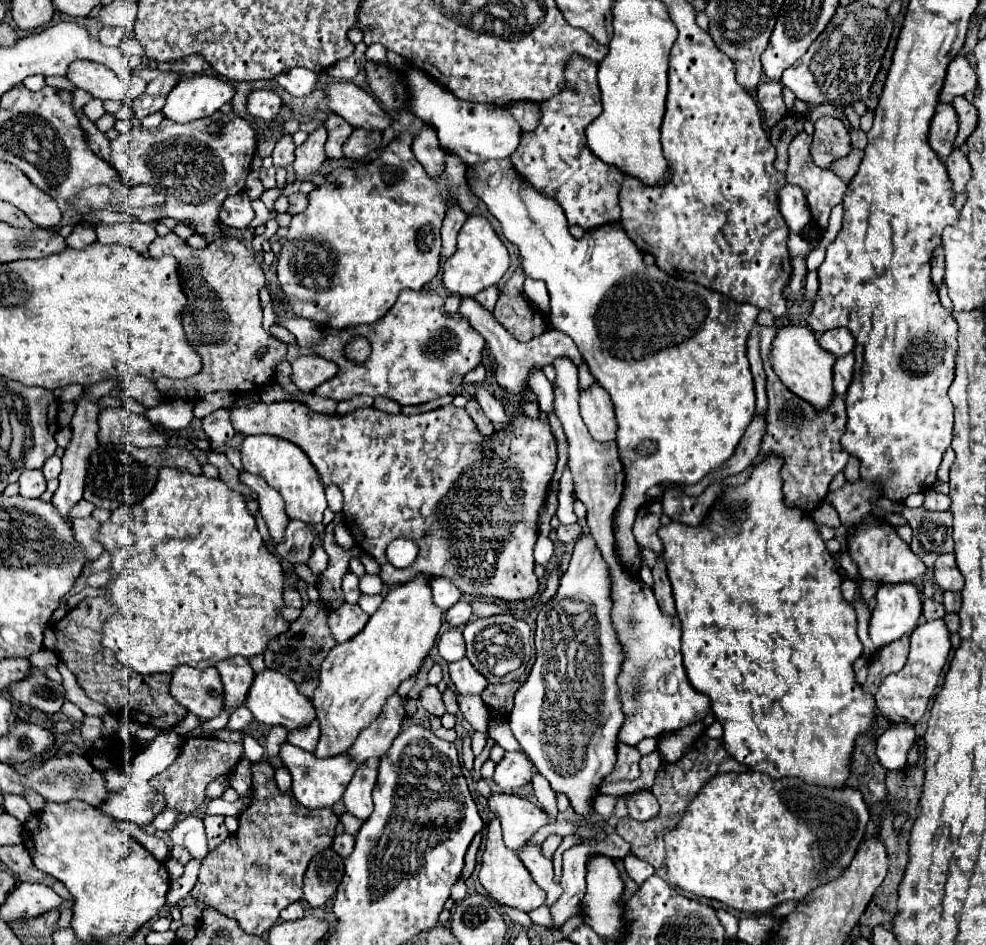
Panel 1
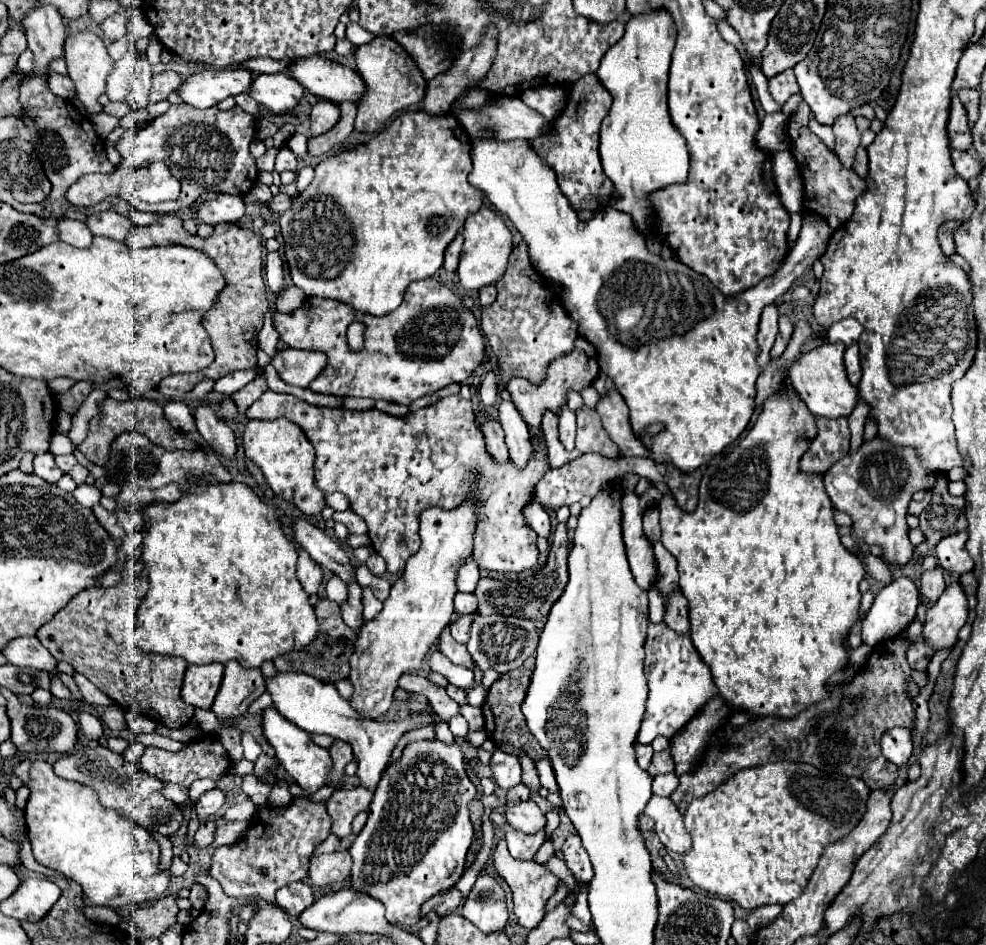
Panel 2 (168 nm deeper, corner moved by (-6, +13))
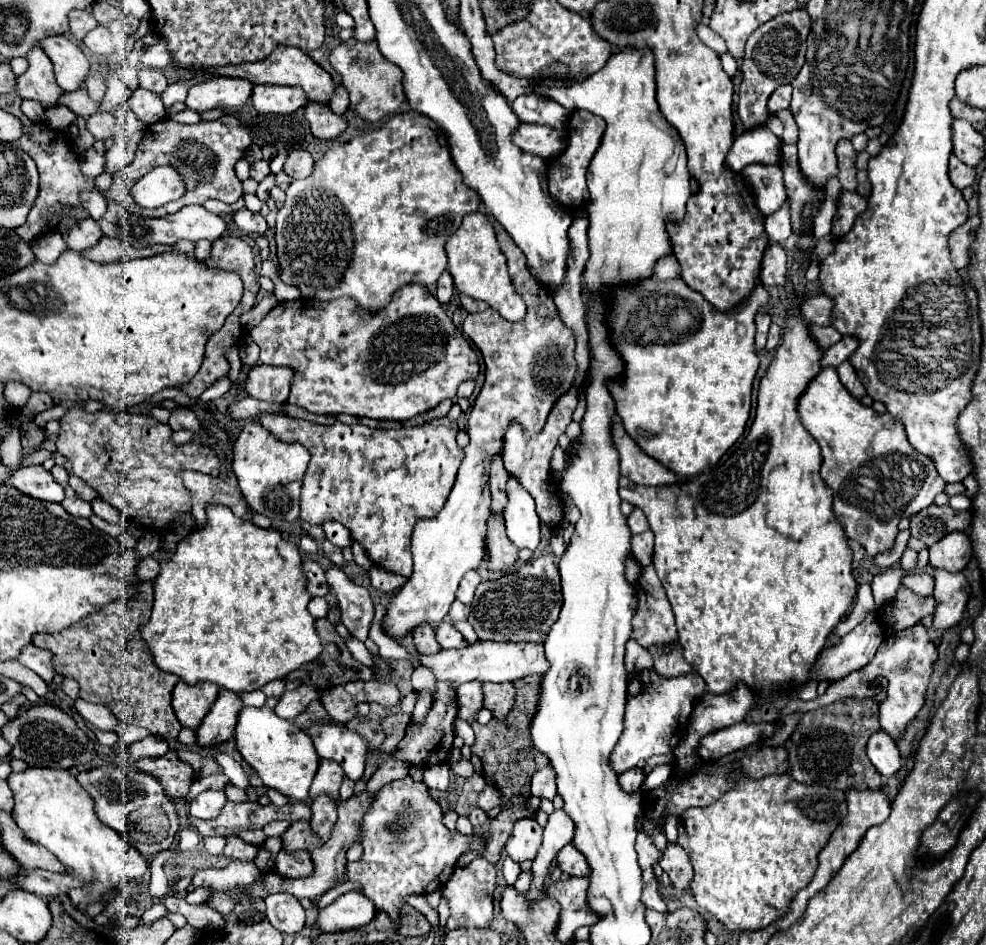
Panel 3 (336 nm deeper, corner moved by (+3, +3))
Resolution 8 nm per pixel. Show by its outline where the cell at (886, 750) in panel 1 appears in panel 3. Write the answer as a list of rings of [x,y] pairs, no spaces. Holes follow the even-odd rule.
[[[877,732],[875,736],[869,738],[867,742],[867,756],[871,760],[871,764],[877,768],[877,772],[881,776],[893,776],[899,772],[901,768],[901,756],[899,756],[899,748],[893,742],[893,738],[887,736],[887,732]]]

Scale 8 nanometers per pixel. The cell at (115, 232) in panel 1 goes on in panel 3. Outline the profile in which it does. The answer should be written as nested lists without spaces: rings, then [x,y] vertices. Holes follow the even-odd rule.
[[[85,218],[85,220],[77,222],[73,228],[69,228],[63,234],[63,240],[65,240],[67,248],[75,250],[75,252],[87,250],[89,246],[97,244],[99,238],[101,238],[101,230],[97,228],[97,224],[95,224],[93,218]]]

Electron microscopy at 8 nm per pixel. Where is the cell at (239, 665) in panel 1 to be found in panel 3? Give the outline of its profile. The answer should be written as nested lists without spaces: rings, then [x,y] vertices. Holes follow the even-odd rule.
[[[223,690],[213,704],[211,712],[205,716],[197,728],[197,746],[215,746],[233,736],[233,724],[237,722],[237,712],[243,708],[243,702],[237,694]]]

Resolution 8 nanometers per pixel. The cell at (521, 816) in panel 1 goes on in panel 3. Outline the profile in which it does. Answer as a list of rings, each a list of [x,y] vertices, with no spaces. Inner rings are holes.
[[[517,820],[505,844],[507,856],[519,864],[523,860],[533,860],[541,846],[541,832],[543,828],[535,820]]]

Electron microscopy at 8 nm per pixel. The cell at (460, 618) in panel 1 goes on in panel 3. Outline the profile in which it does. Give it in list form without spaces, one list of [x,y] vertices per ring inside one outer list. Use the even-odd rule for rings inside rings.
[[[455,600],[453,606],[451,606],[451,610],[449,610],[449,618],[453,622],[459,622],[459,620],[467,620],[467,614],[469,614],[469,606],[463,604],[463,602],[459,602],[459,600]]]

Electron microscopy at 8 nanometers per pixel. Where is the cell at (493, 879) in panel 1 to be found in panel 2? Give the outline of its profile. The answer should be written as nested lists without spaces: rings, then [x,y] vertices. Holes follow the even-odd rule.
[[[500,838],[494,852],[492,852],[492,858],[494,858],[494,868],[496,872],[506,880],[506,884],[510,886],[512,890],[512,902],[514,902],[514,914],[518,918],[518,922],[524,926],[524,928],[534,928],[538,926],[538,922],[544,918],[544,904],[546,900],[556,892],[558,888],[558,878],[554,878],[554,874],[550,874],[548,870],[544,870],[542,864],[534,862],[534,860],[516,860],[510,856],[508,848],[506,848],[506,840]]]

